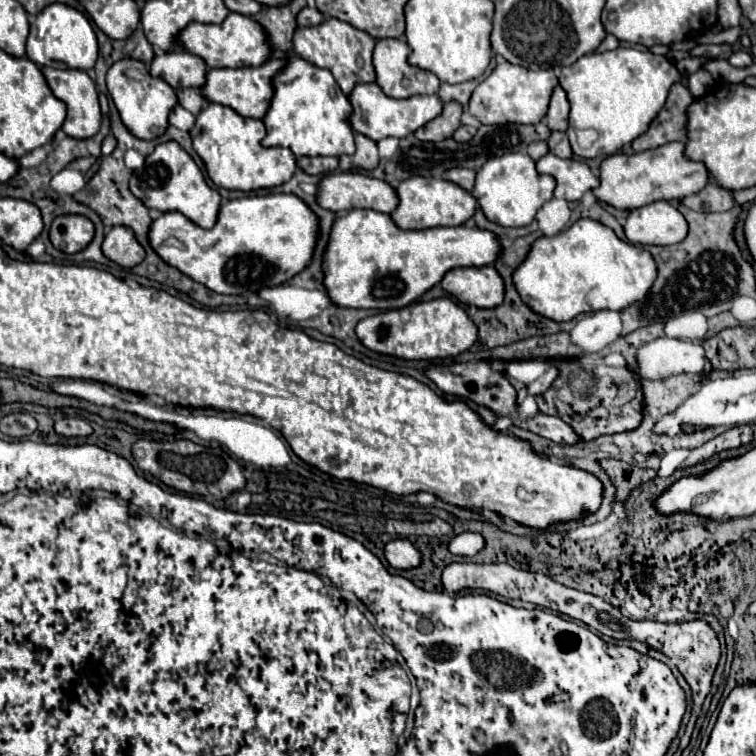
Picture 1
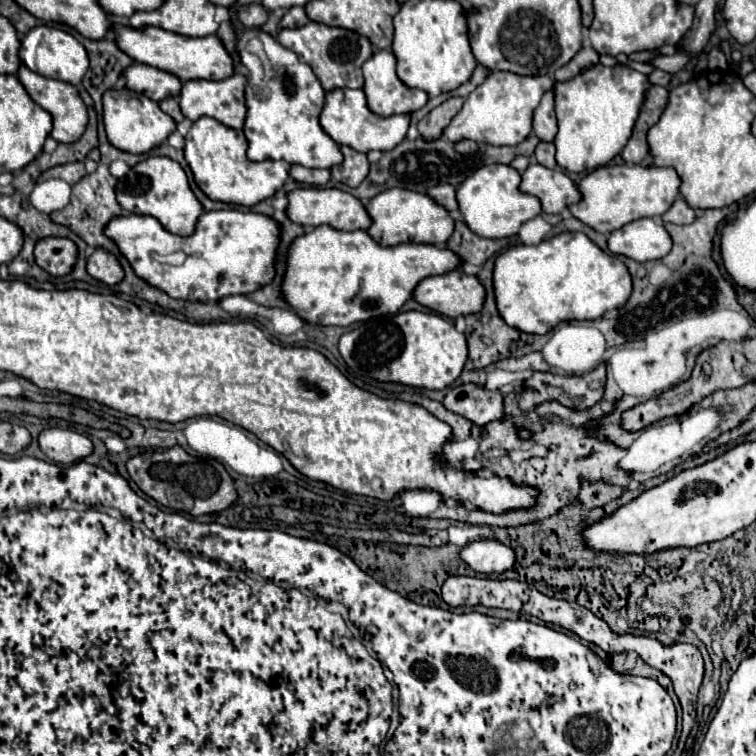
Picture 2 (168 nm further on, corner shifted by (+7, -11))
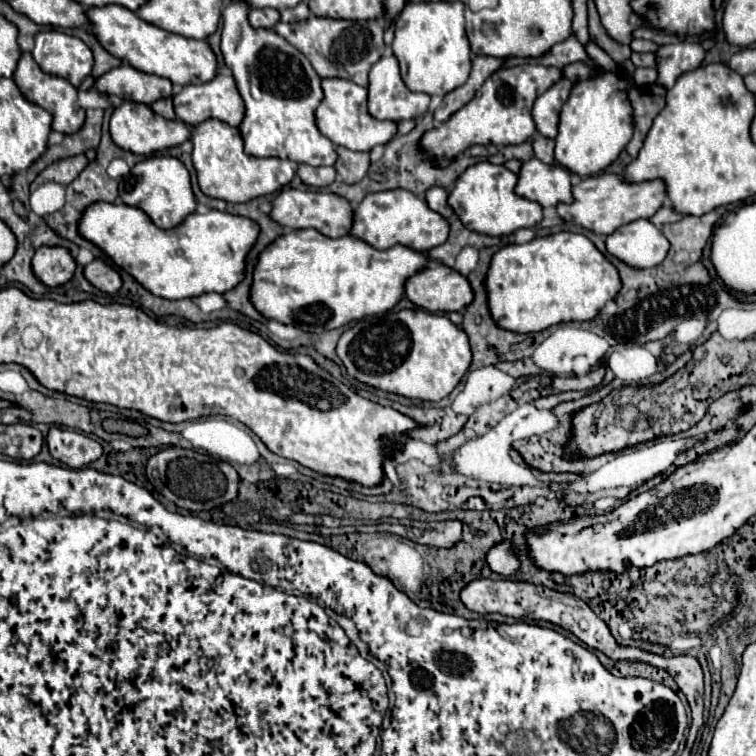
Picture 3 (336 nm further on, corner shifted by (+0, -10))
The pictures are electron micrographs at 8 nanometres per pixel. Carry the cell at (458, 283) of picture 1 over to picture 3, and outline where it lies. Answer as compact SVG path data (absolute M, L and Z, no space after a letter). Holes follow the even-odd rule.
M446 265L426 267L416 275L408 277L404 283L404 295L426 311L462 311L474 293L470 291L470 283L456 269Z

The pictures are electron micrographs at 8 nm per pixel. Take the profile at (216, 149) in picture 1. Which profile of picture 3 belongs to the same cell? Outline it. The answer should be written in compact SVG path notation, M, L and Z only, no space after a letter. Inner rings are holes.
M206 119L200 125L196 125L190 141L194 143L192 161L198 173L198 185L202 193L208 197L216 197L228 203L246 203L254 197L280 191L296 175L298 164L290 159L260 159L246 155L240 131L218 119Z

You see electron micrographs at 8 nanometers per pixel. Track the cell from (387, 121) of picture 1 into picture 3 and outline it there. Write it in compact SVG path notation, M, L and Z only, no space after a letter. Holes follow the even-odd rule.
M322 79L320 81L324 99L316 109L316 127L318 131L328 137L334 145L348 147L352 151L370 151L378 143L388 143L396 135L394 121L378 121L368 115L366 111L366 89L356 85L350 79Z

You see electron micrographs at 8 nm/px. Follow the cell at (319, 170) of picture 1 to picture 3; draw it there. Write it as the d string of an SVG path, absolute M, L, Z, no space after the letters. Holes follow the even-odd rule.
M300 165L298 167L298 177L302 179L304 185L310 187L326 187L334 181L336 171L334 167L310 167L310 165Z

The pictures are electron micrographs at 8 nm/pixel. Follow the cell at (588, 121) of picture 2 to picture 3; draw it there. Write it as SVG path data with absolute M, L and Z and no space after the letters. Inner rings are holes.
M600 73L596 79L574 85L568 101L560 111L554 149L554 157L560 165L568 167L572 173L590 177L618 159L634 131L634 121L630 119L630 101L626 99L626 91L630 87L630 79L622 73Z

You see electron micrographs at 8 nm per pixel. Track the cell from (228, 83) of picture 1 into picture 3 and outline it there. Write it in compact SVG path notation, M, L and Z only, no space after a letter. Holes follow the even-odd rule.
M218 73L212 81L206 81L200 85L184 85L182 91L174 95L172 103L174 103L176 117L188 125L198 125L198 123L214 117L232 127L238 127L238 123L242 123L242 119L244 119L244 103L242 103L242 97L238 95L232 75Z

